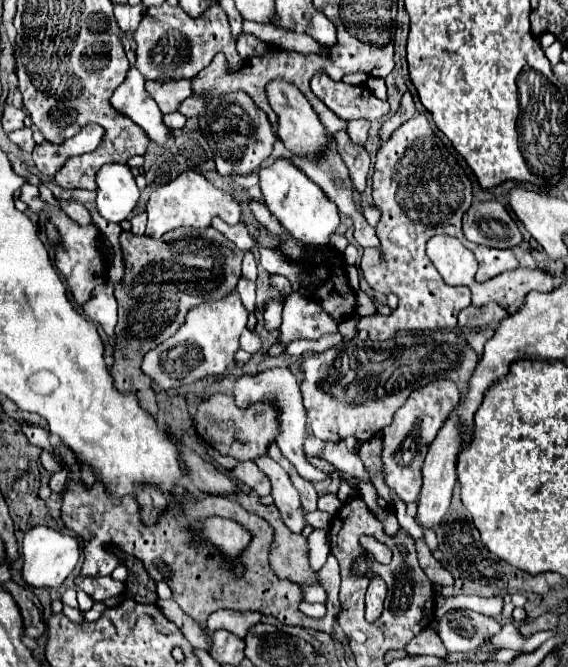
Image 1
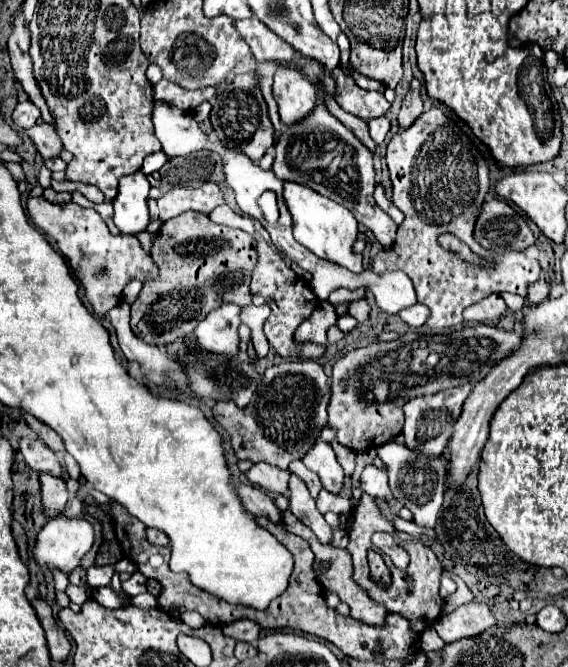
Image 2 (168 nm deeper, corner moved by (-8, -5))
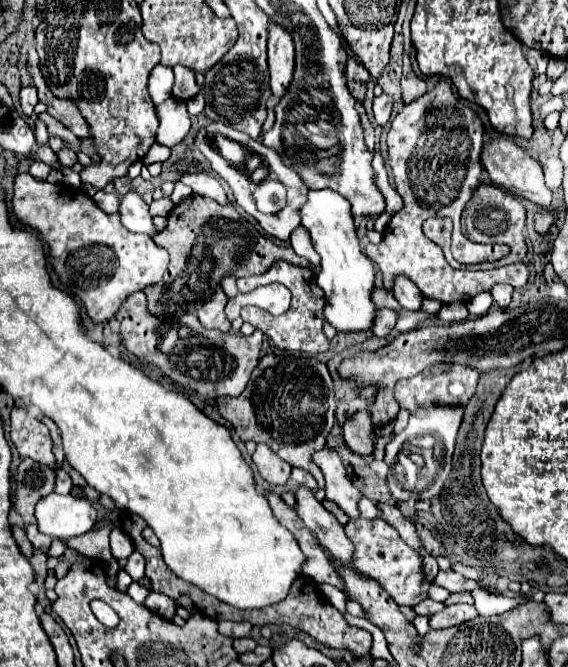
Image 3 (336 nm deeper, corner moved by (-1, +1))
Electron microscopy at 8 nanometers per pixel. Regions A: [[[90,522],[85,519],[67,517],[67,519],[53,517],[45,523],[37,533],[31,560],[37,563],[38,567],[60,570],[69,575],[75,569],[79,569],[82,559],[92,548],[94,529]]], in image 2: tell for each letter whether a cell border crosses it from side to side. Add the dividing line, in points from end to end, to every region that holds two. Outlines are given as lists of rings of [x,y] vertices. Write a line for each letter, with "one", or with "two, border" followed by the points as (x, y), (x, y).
A: one

